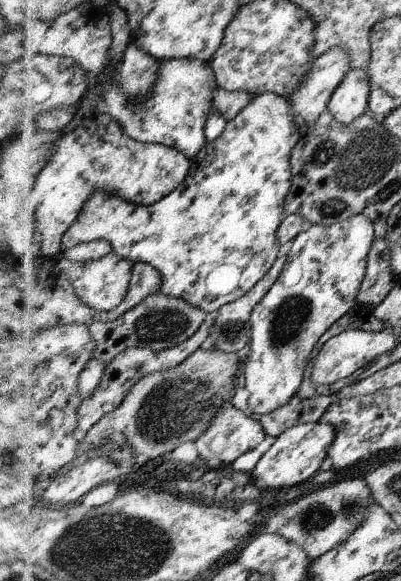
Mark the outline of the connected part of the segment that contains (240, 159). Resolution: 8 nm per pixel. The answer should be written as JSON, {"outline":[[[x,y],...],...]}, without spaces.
{"outline":[[[266,93],[257,96],[234,120],[228,122],[225,133],[216,141],[209,142],[201,155],[193,159],[192,172],[183,182],[183,185],[177,191],[165,197],[164,200],[153,205],[139,205],[129,200],[123,200],[117,194],[112,194],[107,190],[99,190],[94,193],[85,211],[79,216],[79,219],[71,227],[63,240],[62,249],[66,252],[68,249],[77,247],[81,244],[89,243],[93,240],[107,240],[113,243],[114,251],[121,257],[126,257],[131,261],[145,262],[154,265],[163,276],[163,285],[161,292],[170,296],[177,296],[179,299],[191,302],[191,305],[197,306],[207,311],[218,312],[224,305],[236,302],[245,297],[266,275],[269,275],[271,268],[279,255],[281,255],[281,243],[278,241],[278,229],[285,219],[285,201],[290,193],[291,184],[293,184],[293,170],[291,169],[290,157],[293,155],[293,149],[297,147],[298,141],[302,139],[298,129],[294,124],[292,107],[290,102],[283,96],[274,93]]]}

